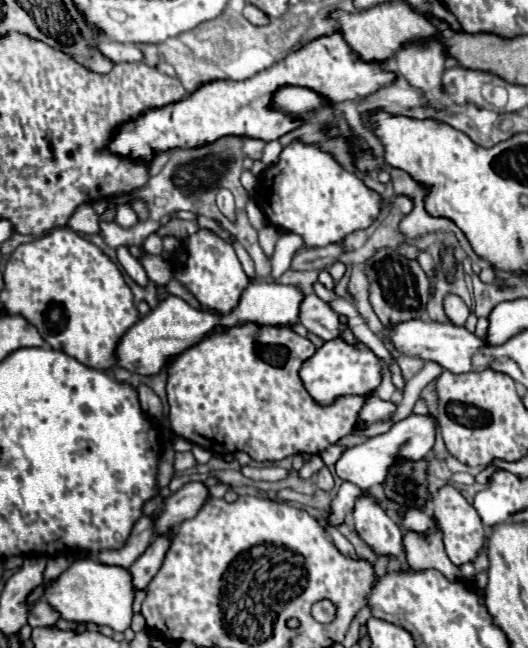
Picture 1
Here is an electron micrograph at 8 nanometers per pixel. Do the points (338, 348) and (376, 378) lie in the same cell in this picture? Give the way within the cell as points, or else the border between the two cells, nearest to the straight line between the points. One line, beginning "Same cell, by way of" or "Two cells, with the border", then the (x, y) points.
Same cell, by way of (339, 358), (363, 387)

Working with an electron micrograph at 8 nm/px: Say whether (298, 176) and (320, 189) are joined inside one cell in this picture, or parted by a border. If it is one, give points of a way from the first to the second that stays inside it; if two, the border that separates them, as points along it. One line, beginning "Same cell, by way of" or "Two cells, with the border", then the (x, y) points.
Same cell, by way of (306, 186)

